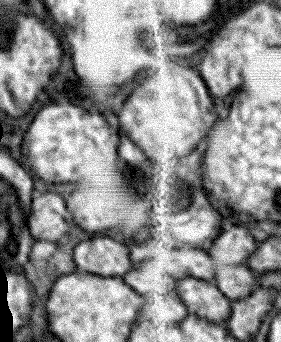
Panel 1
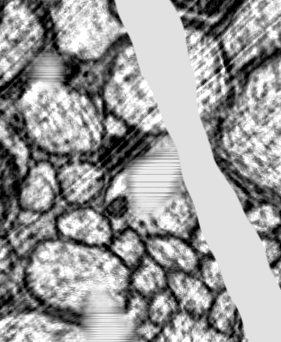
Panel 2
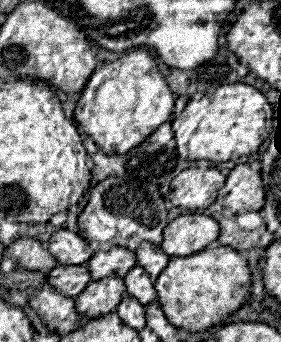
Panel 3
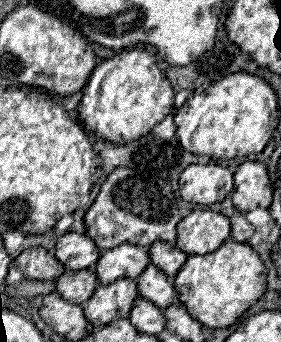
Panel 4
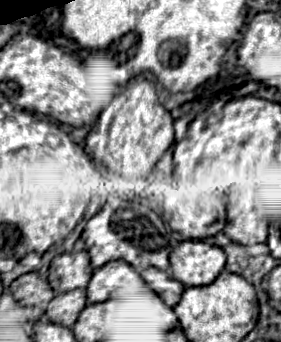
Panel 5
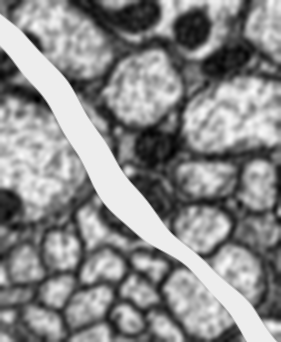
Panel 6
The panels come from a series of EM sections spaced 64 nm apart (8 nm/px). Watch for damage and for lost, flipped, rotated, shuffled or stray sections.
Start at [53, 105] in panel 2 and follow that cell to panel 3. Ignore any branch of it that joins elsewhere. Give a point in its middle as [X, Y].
[230, 123]

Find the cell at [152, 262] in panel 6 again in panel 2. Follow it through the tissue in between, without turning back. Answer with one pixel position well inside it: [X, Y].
[129, 247]

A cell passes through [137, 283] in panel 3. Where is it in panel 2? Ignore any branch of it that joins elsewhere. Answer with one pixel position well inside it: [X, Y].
[152, 276]

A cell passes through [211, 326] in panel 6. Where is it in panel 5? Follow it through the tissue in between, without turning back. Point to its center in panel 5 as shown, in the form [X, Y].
[215, 320]

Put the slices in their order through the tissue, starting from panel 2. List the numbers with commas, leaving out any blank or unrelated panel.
2, 1, 3, 4, 5, 6

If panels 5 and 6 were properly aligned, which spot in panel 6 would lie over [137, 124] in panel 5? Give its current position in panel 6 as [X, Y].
[148, 80]

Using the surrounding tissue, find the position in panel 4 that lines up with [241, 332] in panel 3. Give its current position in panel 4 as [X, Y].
[260, 322]

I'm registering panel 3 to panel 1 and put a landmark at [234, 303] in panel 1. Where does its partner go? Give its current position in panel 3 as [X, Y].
[71, 299]

